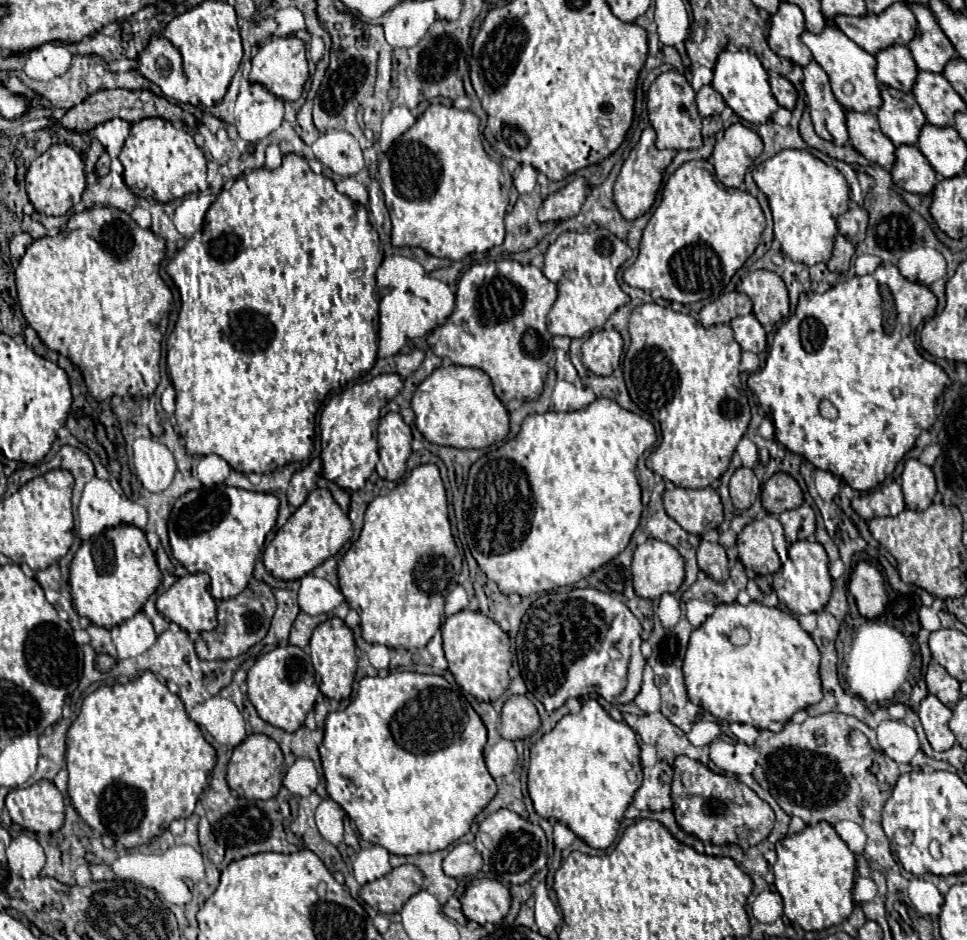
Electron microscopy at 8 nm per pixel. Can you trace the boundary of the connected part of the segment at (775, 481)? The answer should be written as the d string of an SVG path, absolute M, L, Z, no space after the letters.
M776 473L762 485L762 505L772 515L796 509L802 505L802 489L792 475Z

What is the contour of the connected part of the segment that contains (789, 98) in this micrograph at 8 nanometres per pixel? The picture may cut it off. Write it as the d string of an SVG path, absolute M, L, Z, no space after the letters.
M772 75L772 77L770 77L770 89L772 89L772 95L774 95L774 99L778 101L778 105L792 111L792 107L794 107L794 103L796 103L796 97L798 97L794 85L792 85L786 77Z

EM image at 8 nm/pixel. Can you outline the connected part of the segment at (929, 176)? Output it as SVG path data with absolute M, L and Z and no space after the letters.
M916 145L896 147L896 161L890 169L890 175L896 187L918 195L928 195L928 191L932 191L932 183L936 183L936 173L924 155L920 155Z

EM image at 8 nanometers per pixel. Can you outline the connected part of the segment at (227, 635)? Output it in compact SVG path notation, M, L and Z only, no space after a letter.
M252 579L240 595L218 601L218 627L210 633L200 635L200 639L196 641L196 653L200 655L200 659L232 659L244 655L252 645L264 639L274 611L276 611L276 599L272 587Z

